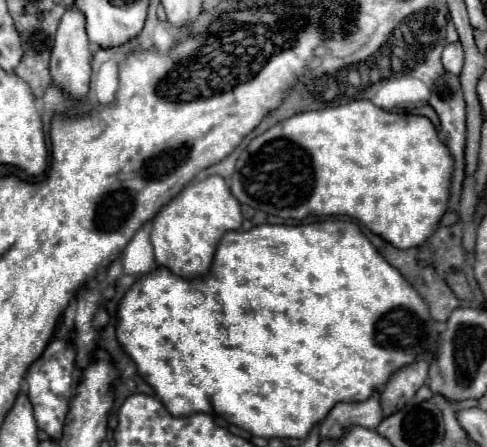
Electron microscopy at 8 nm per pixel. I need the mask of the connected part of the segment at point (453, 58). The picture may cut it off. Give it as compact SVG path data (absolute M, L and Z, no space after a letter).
M460 42L448 44L444 48L444 52L442 52L442 64L444 64L444 68L450 74L460 74L462 64L464 64L464 50L462 50L462 44Z

